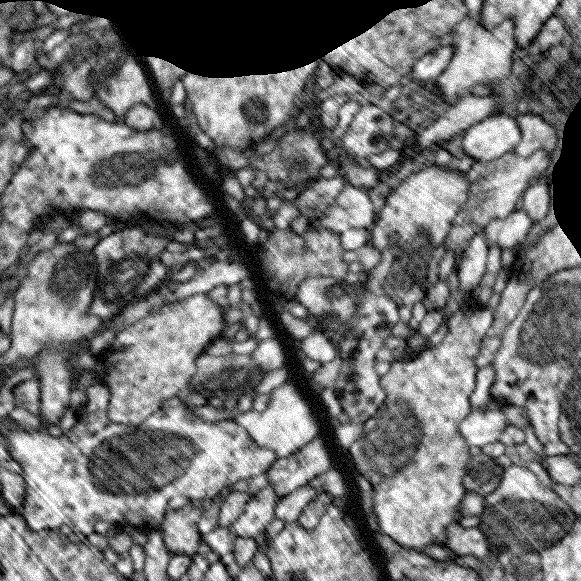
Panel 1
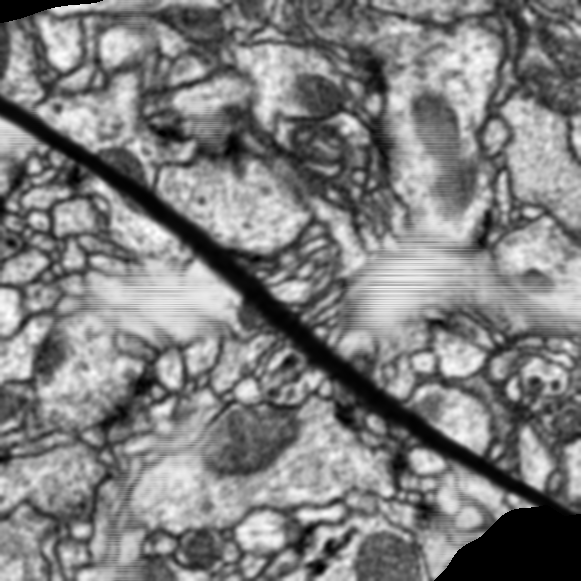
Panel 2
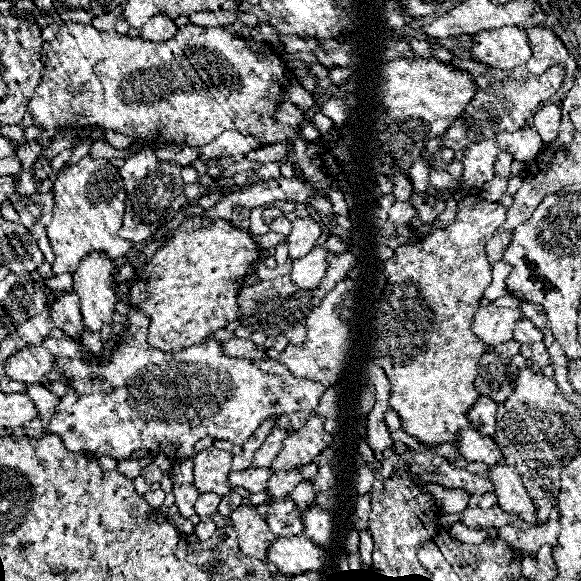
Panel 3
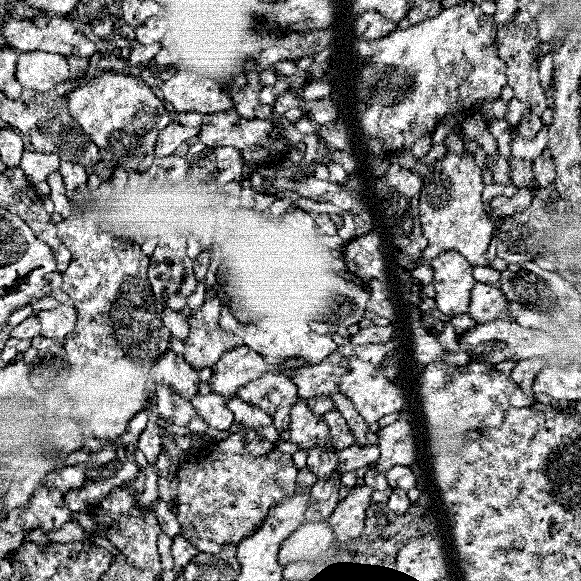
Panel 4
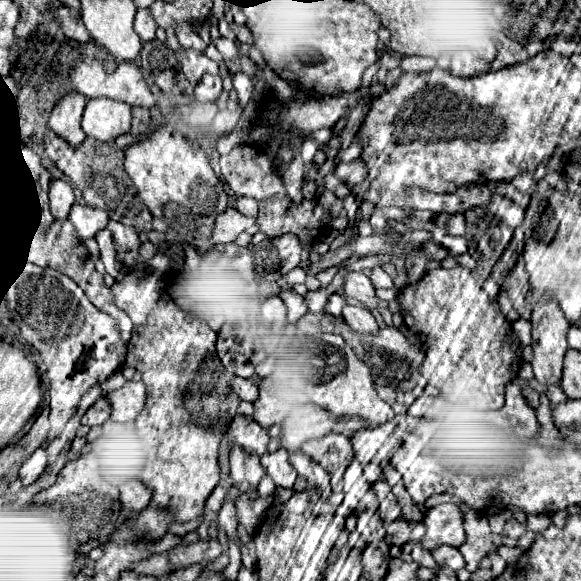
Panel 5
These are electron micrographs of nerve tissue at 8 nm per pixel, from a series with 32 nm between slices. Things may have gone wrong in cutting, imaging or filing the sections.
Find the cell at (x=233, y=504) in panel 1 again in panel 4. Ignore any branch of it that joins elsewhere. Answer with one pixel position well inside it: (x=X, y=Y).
(x=342, y=438)

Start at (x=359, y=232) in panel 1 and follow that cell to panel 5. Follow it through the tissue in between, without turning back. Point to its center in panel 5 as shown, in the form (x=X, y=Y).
(x=248, y=207)

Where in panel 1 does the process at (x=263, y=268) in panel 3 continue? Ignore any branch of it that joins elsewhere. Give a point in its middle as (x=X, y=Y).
(x=244, y=349)

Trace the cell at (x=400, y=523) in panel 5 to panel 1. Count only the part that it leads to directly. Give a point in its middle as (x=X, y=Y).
(x=218, y=540)

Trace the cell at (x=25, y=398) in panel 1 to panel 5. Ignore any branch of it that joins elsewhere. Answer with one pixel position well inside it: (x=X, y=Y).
(x=579, y=381)

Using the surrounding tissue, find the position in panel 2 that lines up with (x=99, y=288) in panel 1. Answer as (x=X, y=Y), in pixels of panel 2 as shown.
(x=305, y=125)

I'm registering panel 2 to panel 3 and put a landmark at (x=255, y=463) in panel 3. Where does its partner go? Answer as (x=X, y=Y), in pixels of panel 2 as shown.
(x=91, y=256)

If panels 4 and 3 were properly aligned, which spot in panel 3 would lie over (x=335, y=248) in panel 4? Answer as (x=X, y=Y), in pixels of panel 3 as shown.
(x=270, y=245)

